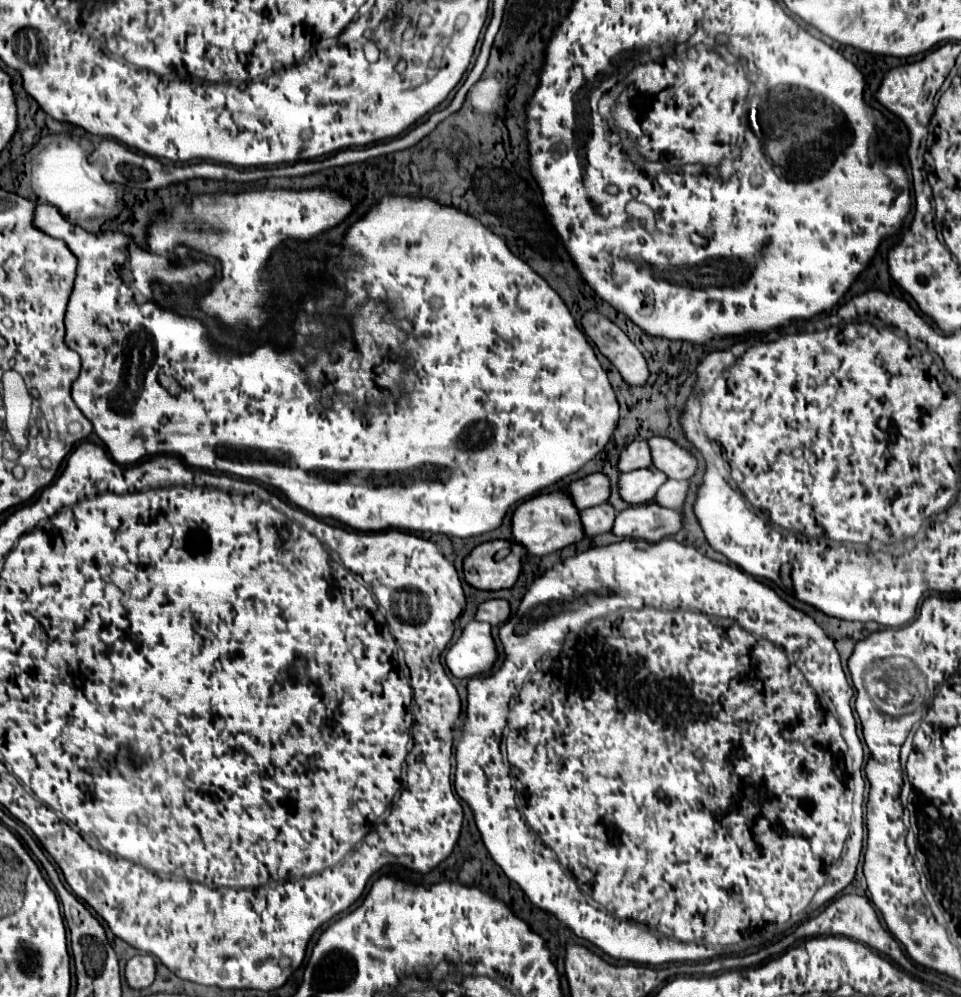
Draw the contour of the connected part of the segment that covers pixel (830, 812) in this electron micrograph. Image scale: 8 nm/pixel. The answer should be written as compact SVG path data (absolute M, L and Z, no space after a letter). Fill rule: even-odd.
M672 538L660 540L656 544L650 544L646 540L622 540L622 542L608 544L608 546L590 548L578 556L572 556L572 558L552 566L544 576L540 576L530 586L530 590L524 594L524 598L518 606L518 612L512 614L506 620L506 624L500 628L500 640L504 644L504 652L508 654L504 666L498 672L492 672L488 676L480 676L480 678L472 678L468 682L468 702L472 702L472 704L468 704L468 720L464 726L464 734L456 746L454 788L456 788L458 796L470 804L474 818L476 818L476 826L482 834L482 840L484 840L492 860L504 870L504 874L512 882L516 882L526 892L526 896L532 900L532 904L558 916L558 920L562 924L566 924L576 936L590 940L592 944L596 944L608 956L612 956L616 960L628 960L628 962L652 964L652 966L660 966L660 964L668 964L668 962L700 962L700 960L710 960L714 956L736 954L736 952L742 952L748 948L764 946L766 942L770 942L776 936L776 930L780 930L784 924L786 926L782 928L782 932L790 926L790 920L792 920L792 924L798 924L800 920L808 918L814 910L824 906L822 902L832 900L842 888L846 888L852 882L852 878L856 874L856 864L860 860L860 852L864 847L865 836L863 828L865 781L862 778L864 751L856 731L852 709L854 690L850 688L850 684L846 680L846 674L842 670L840 656L834 648L834 642L824 634L824 630L808 614L796 610L782 596L778 596L770 584L760 582L750 574L744 574L734 564L712 560L712 558L700 554L694 546L684 546ZM506 718L508 718L508 728L510 728L510 734L506 738L506 754L508 754L510 766L506 764L506 760L502 756L502 746L500 746ZM652 794L656 796L656 808L654 808ZM574 848L578 852L568 854L568 850L574 850ZM830 880L836 880L836 884L826 886Z

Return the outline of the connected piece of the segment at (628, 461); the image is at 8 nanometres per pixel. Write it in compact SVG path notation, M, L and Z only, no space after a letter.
M638 440L632 442L622 454L620 454L620 470L622 472L632 472L638 468L648 468L652 466L652 454L648 448L646 440Z

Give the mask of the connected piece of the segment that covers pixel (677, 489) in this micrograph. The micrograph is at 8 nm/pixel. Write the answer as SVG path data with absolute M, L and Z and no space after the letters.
M668 480L656 494L656 502L666 508L680 508L690 490L690 480Z

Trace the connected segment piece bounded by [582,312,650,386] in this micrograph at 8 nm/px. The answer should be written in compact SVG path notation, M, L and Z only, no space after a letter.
M586 312L582 318L582 326L596 348L622 374L626 384L644 386L648 382L650 370L642 352L614 322L598 312Z

